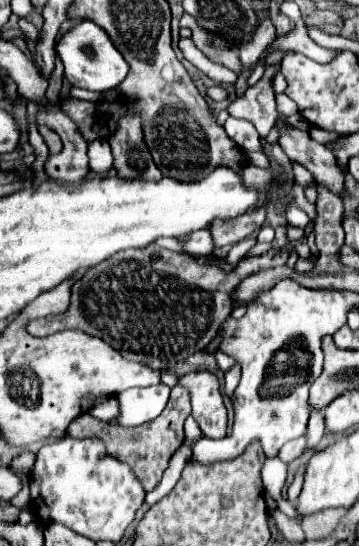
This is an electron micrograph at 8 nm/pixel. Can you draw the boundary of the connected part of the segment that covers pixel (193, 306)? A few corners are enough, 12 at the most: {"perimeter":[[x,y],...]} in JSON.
{"perimeter":[[158,245],[82,273],[34,337],[82,329],[166,371],[216,337],[240,279]]}

